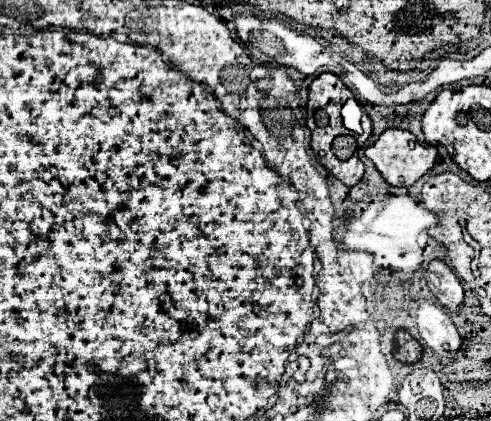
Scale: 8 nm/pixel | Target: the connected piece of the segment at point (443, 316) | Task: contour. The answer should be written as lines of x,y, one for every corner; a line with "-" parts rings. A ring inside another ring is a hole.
422,302
418,308
418,332
428,348
434,350
442,360
456,360
456,352
462,346
462,338
450,318
450,314
434,306
432,302

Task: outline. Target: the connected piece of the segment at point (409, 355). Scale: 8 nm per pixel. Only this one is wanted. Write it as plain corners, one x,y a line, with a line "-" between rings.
400,330
396,336
396,348
394,348
394,356
398,362
402,364
416,364
422,358
422,346
412,340
412,336
406,330

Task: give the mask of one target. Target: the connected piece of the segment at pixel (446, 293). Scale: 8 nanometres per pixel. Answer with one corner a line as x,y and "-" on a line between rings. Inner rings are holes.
442,260
430,262
428,288
450,314
458,314
460,306
464,304
464,290
456,274

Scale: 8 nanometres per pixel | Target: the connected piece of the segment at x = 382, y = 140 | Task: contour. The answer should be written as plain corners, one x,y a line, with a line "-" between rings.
400,128
386,130
376,140
374,146
366,148
366,158
378,168
382,178
392,186
412,186
418,178
422,178
426,172
432,170
432,166
436,162
436,156
438,156
436,146
420,144
414,134
410,134
406,130
400,130

